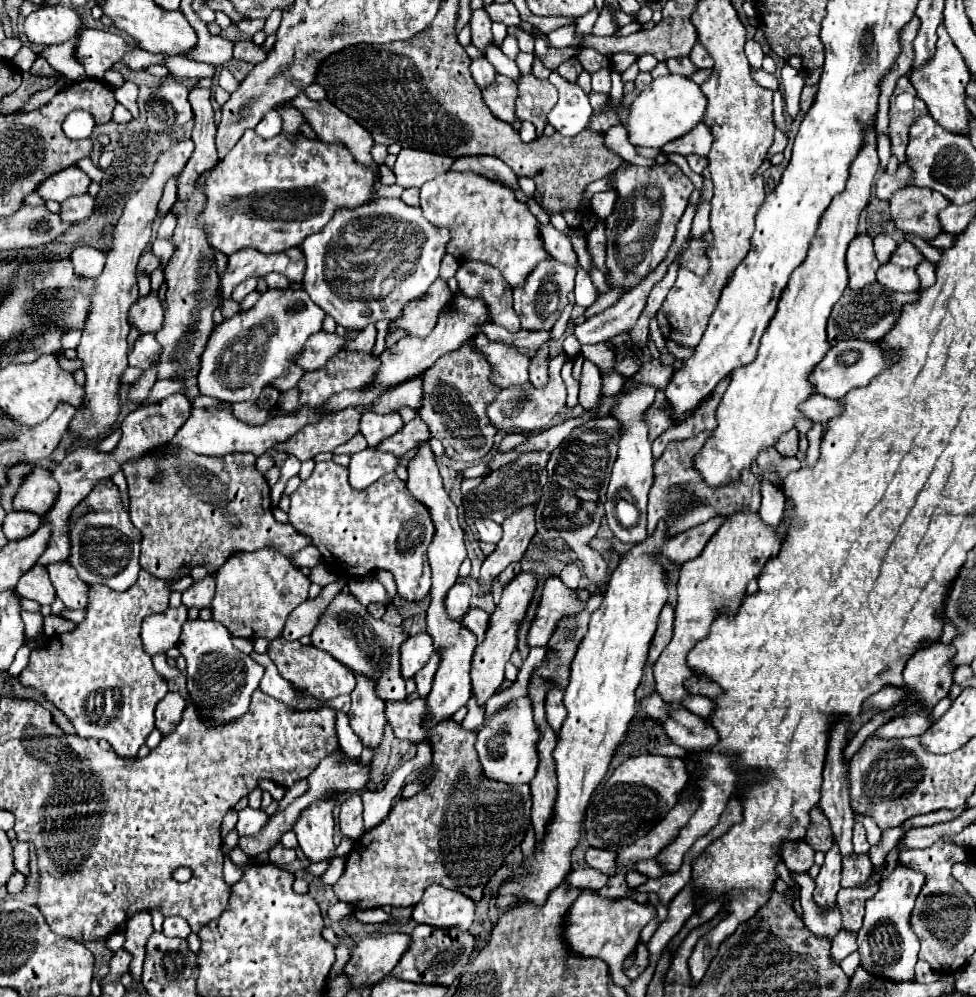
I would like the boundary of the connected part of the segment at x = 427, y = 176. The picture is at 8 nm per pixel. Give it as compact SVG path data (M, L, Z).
M402 148L396 164L394 164L394 174L396 174L396 184L402 188L420 188L424 182L444 174L452 166L450 156L440 156L424 150L414 150L414 148Z

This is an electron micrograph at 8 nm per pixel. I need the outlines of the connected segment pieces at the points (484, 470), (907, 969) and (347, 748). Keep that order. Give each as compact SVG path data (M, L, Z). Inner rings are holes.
M476 464L476 466L468 466L464 470L460 470L462 478L480 478L480 476L486 476L490 472L488 464Z
M896 864L896 868L888 874L888 878L880 880L878 892L866 900L866 916L864 924L858 930L858 952L862 958L862 966L880 978L890 980L912 980L914 964L918 956L918 938L912 932L908 920L914 908L914 900L924 884L924 876L906 868L904 864Z
M342 710L336 712L336 730L338 730L340 747L348 758L360 758L363 750L362 740L358 740L358 736L354 736L354 732L350 728L350 720Z

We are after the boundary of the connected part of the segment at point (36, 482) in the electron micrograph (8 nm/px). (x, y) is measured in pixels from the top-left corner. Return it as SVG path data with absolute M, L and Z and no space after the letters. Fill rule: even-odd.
M36 468L26 476L24 484L14 496L14 510L26 510L44 516L56 498L58 498L58 484L52 478L52 472Z

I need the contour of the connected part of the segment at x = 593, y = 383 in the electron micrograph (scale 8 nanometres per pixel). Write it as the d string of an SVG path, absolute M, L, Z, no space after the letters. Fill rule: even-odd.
M584 360L582 376L580 376L580 396L578 396L584 410L592 410L602 402L600 386L602 386L602 374L598 366L592 364L590 360Z

